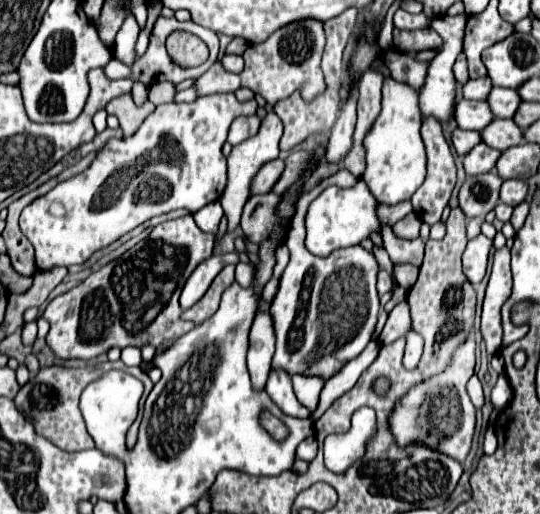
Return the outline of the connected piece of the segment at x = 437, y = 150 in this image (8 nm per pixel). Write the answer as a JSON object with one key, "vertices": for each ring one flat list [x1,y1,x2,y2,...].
{"vertices":[[422,118,422,128,420,128,422,140,424,140,424,148,426,148,426,180,424,184,416,190,416,194,412,196,412,206,416,216,426,222,426,224,436,224,440,222,442,210,448,204,448,198,452,194,452,188,456,184,456,166,454,166,454,158,452,158,452,150,448,140,442,134,442,126,440,122,436,122,434,118]]}

